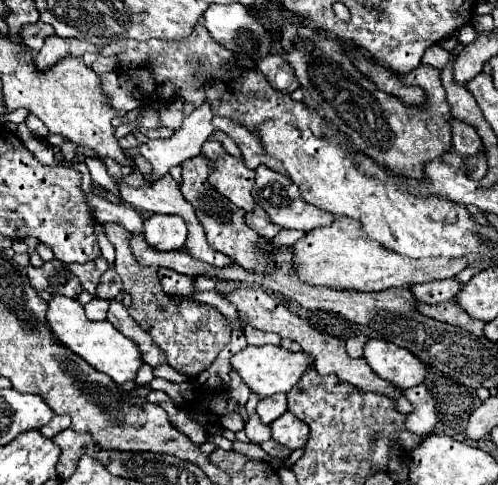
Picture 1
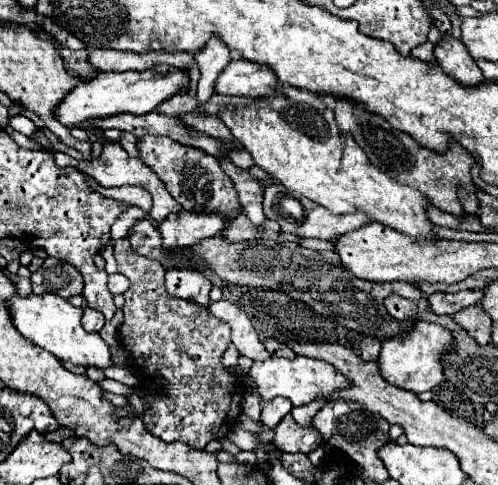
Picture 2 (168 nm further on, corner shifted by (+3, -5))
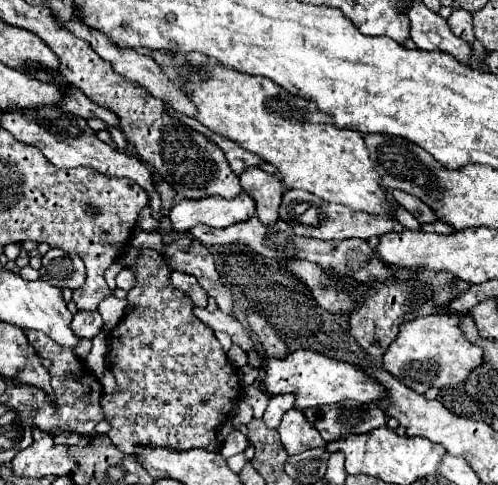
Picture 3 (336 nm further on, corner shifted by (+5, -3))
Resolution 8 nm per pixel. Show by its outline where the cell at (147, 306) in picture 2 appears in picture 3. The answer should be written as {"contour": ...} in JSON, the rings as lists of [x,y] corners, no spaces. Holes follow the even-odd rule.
{"contour":[[[139,250],[135,264],[135,288],[127,294],[125,318],[109,334],[109,362],[117,378],[119,392],[103,394],[101,406],[111,424],[107,436],[125,454],[135,454],[135,446],[167,446],[177,450],[215,450],[217,428],[229,420],[233,406],[241,400],[241,380],[235,366],[229,364],[213,330],[193,314],[193,302],[181,290],[169,284],[169,266],[155,250]]]}

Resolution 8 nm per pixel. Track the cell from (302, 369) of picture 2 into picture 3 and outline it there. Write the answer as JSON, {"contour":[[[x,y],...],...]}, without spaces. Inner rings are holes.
{"contour":[[[295,350],[291,352],[285,360],[269,358],[265,366],[265,378],[263,378],[267,394],[293,394],[295,396],[295,408],[305,410],[311,406],[321,406],[321,404],[337,404],[341,400],[353,398],[361,404],[375,404],[377,398],[385,396],[385,390],[369,376],[361,372],[361,368],[333,360],[327,356],[321,356],[313,350]]]}

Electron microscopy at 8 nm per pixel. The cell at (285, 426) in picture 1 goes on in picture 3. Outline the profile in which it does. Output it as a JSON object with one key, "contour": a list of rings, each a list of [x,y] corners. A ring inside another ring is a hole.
{"contour":[[[287,410],[283,414],[283,420],[277,428],[281,442],[287,450],[287,454],[299,454],[303,450],[309,448],[317,448],[317,446],[325,446],[325,440],[321,440],[321,434],[305,420],[301,410]]]}

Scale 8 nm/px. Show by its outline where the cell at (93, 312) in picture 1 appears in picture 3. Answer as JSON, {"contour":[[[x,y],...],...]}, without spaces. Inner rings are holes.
{"contour":[[[77,312],[71,322],[71,330],[81,338],[95,338],[103,328],[103,320],[99,312]]]}

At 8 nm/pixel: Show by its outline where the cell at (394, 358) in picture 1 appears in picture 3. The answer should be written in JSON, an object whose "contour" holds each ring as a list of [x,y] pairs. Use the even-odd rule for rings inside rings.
{"contour":[[[421,316],[399,326],[399,334],[383,356],[383,368],[401,380],[417,394],[425,394],[429,388],[449,388],[463,382],[469,372],[481,362],[481,348],[467,342],[457,328],[459,320],[453,316]]]}

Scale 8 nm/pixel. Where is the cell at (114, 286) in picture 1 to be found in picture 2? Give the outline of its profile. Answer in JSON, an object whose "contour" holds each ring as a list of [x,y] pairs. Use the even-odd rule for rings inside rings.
{"contour":[[[113,274],[113,276],[109,276],[109,292],[111,292],[111,294],[123,294],[129,286],[131,286],[131,282],[129,282],[123,274]]]}

